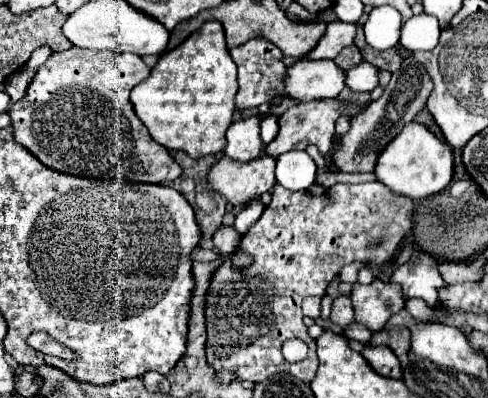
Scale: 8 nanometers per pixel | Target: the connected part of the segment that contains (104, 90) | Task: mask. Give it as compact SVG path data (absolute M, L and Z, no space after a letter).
M69 48L65 52L51 54L49 60L37 70L33 82L27 88L25 98L13 104L11 124L15 140L37 156L45 166L85 178L121 178L129 182L153 182L163 184L181 176L183 168L173 160L167 148L157 144L143 122L135 116L129 100L131 90L149 76L149 68L135 54L101 52Z

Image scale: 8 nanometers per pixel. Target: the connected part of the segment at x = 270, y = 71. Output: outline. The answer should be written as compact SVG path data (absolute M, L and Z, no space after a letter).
M253 38L239 48L231 48L231 58L237 64L237 80L239 80L239 92L237 92L237 108L259 108L263 104L269 104L277 100L277 90L281 88L283 76L285 76L285 64L281 62L283 54L277 46L267 42L265 38Z

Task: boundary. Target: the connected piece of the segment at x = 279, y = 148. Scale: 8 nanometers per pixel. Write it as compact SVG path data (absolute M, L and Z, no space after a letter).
M323 100L323 102L307 102L307 104L295 104L279 118L279 134L273 142L265 146L265 154L277 158L283 152L289 150L305 150L309 144L315 144L323 156L329 154L329 144L333 138L333 124L343 112L343 106L339 106L337 100Z

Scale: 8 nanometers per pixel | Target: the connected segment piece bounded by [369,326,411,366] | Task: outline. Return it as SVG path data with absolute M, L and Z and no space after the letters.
M395 326L395 328L387 328L387 330L381 330L381 332L373 334L371 340L369 340L369 346L379 346L379 344L391 348L395 352L395 356L399 358L401 366L407 366L411 332L405 326Z

